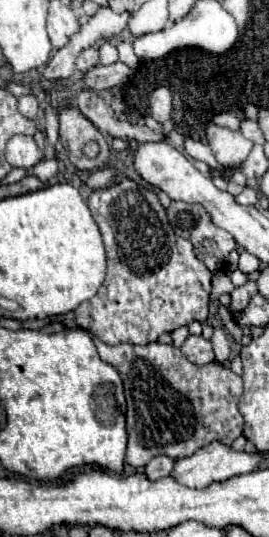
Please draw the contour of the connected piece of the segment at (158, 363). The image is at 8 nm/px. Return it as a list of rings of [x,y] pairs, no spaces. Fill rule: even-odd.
[[[93,336],[93,344],[101,360],[117,368],[117,372],[123,378],[125,398],[127,398],[127,434],[129,434],[127,464],[131,464],[133,468],[143,468],[151,458],[161,454],[173,460],[191,456],[195,450],[215,440],[231,446],[233,440],[243,434],[243,416],[237,410],[237,402],[243,392],[243,380],[231,368],[219,362],[195,366],[183,356],[179,348],[165,346],[159,342],[147,346],[135,346],[135,344],[109,346],[103,344],[97,336]]]

